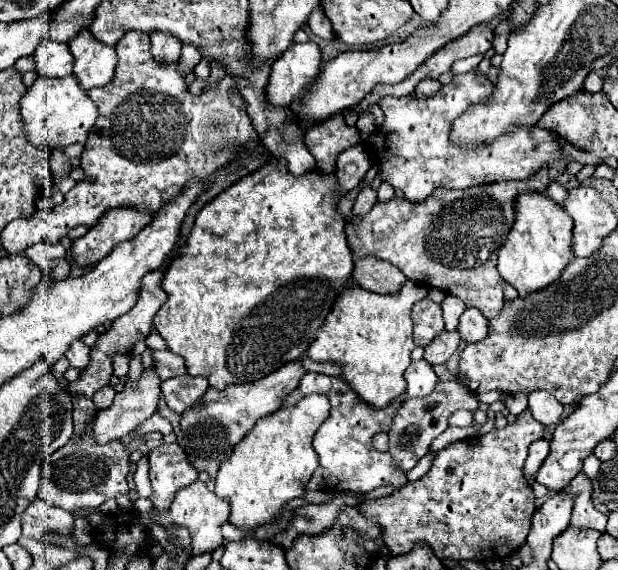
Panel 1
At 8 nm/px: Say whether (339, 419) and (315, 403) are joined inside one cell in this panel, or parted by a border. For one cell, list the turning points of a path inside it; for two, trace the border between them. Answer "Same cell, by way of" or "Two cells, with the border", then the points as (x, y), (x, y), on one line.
Two cells, with the border (288, 406), (294, 406), (304, 396), (313, 393), (322, 393), (328, 396), (331, 404), (329, 416), (314, 436)

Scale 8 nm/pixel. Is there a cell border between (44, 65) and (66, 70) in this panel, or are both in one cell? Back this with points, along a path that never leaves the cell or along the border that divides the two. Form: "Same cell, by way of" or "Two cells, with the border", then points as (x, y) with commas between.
Same cell, by way of (55, 67)

